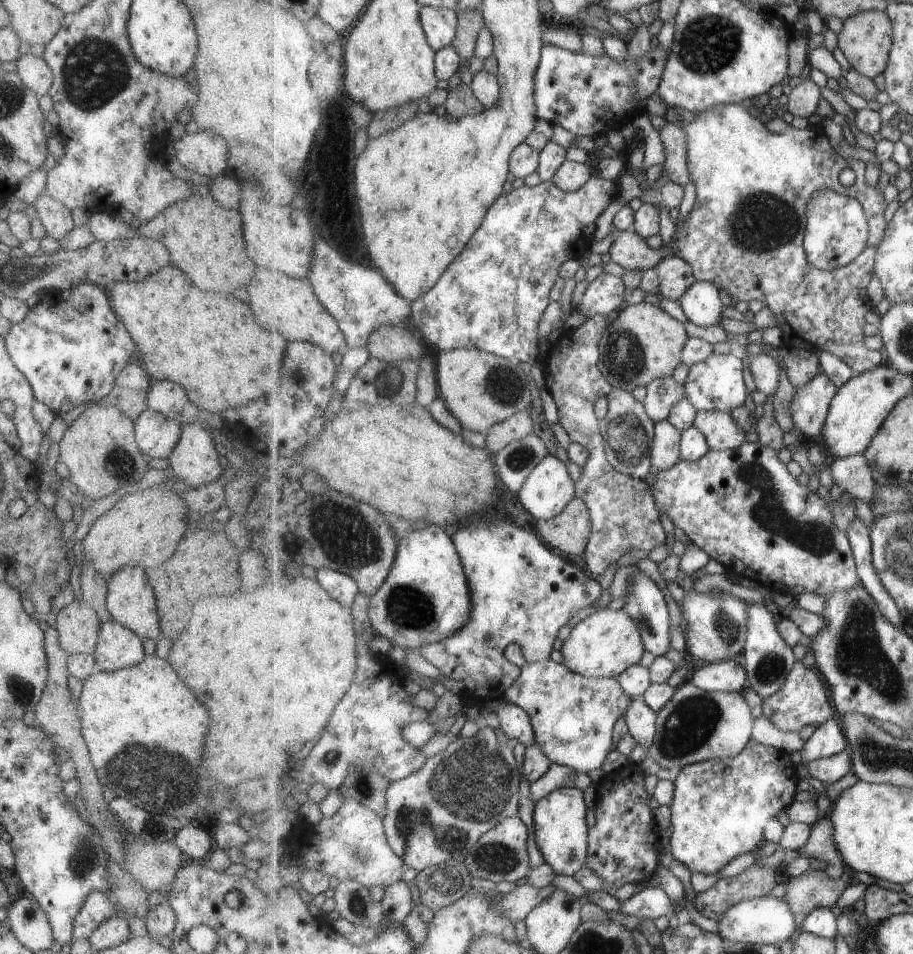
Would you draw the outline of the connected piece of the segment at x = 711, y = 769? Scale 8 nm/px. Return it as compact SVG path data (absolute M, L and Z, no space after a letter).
M750 740L747 748L735 758L713 759L690 764L679 770L675 780L675 798L672 808L672 836L670 852L689 871L715 874L741 854L752 854L765 841L765 828L771 820L785 813L799 791L797 765L789 751Z

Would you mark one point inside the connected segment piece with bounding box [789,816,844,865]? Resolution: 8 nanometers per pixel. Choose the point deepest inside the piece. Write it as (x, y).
(821, 845)

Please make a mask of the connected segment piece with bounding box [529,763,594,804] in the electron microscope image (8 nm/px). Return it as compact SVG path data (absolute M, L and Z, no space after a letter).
M553 763L551 768L539 780L530 784L529 792L531 799L537 804L539 800L554 790L567 786L584 791L591 784L594 784L594 782L589 774L567 765Z

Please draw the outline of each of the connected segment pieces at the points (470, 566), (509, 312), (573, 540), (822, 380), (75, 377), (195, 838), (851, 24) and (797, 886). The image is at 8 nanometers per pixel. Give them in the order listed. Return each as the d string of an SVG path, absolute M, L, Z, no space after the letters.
M485 515L477 524L469 524L453 536L457 550L461 552L461 560L467 573L472 592L472 611L468 623L457 629L451 636L436 643L425 645L419 654L431 662L447 679L459 680L464 684L460 698L466 702L471 700L477 706L505 699L506 691L520 678L522 668L515 666L505 658L505 648L511 642L517 643L525 660L534 663L549 659L553 652L553 644L557 640L557 632L589 604L601 596L601 584L595 577L589 577L581 568L571 562L565 562L555 552L551 552L539 537L523 528L515 526L507 516L498 518Z
M594 173L591 180L589 180L587 184L584 184L583 188L575 192L564 191L551 180L542 181L542 183L534 187L524 186L508 194L501 195L500 198L496 200L496 203L488 210L488 214L485 217L484 223L481 224L480 230L469 240L467 248L452 262L452 266L449 267L448 271L439 279L436 286L421 298L412 301L411 327L417 331L418 336L427 346L436 346L440 352L463 347L485 351L486 353L493 353L494 355L499 355L500 357L505 357L517 362L533 364L539 361L539 322L541 322L543 312L545 312L547 306L551 304L552 300L549 294L551 294L551 290L553 290L553 286L555 286L555 282L557 282L557 278L559 278L559 268L561 268L561 264L565 264L567 260L588 255L589 247L595 240L593 236L595 236L595 232L597 232L599 217L607 210L607 207L615 201L617 194L617 181L605 180L603 177L599 177Z
M576 497L555 518L535 523L540 536L565 554L584 555L593 532L592 516L588 504Z
M819 373L809 384L798 387L792 400L792 420L803 436L822 436L832 400L838 392L837 386L824 373Z
M82 283L77 289L63 290L48 289L39 298L36 304L31 307L25 318L19 324L12 324L10 331L3 335L4 345L7 349L8 355L11 357L13 364L17 370L21 372L31 385L31 390L35 400L42 402L58 416L61 412L67 412L79 404L89 404L89 402L97 404L104 396L115 386L114 382L116 376L121 372L121 369L136 356L136 344L131 340L124 324L116 317L116 314L110 307L110 300L106 292L93 283Z
M184 823L175 833L173 844L190 860L205 863L211 852L211 836L199 824Z
M861 11L843 21L843 28L837 35L838 46L848 62L861 74L875 78L885 72L894 45L892 18L887 11Z
M811 869L798 877L789 877L784 886L786 893L781 899L789 903L799 929L813 911L821 907L831 907L847 888L843 880L831 880L824 871Z

